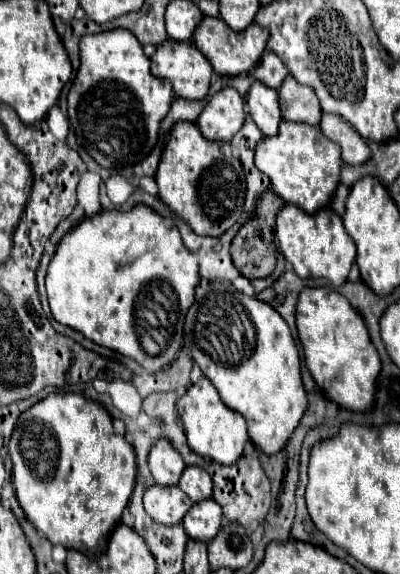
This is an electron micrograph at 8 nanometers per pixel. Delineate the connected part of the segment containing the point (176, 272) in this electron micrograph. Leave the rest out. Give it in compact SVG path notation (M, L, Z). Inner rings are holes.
M139 204L139 206L135 206L135 208L127 210L127 212L101 210L101 212L95 214L93 218L83 218L83 220L81 220L69 234L65 234L63 240L59 242L59 248L57 248L55 256L51 258L51 264L49 264L47 276L45 276L49 308L51 308L51 314L53 314L53 318L55 318L57 322L61 322L61 324L65 324L65 326L69 326L69 328L81 332L85 338L93 340L93 342L99 344L99 346L105 346L105 348L115 350L115 352L119 352L119 354L123 354L123 356L127 356L127 358L133 358L133 360L139 362L149 374L159 372L161 368L169 366L169 364L177 358L177 352L179 352L179 348L181 348L181 344L183 344L183 324L185 324L185 316L187 316L189 306L193 304L195 286L197 286L197 284L199 284L199 260L197 260L197 256L195 256L193 252L189 252L189 250L183 246L181 236L179 236L179 230L177 230L177 226L173 224L173 220L171 220L171 218L165 218L165 216L161 216L161 214L157 214L155 210L151 210L149 206L143 206L143 204ZM135 304L147 306L147 308L143 308L143 310L151 310L151 312L155 314L155 320L157 320L157 322L151 322L151 324L155 324L155 330L151 332L151 338L157 342L159 352L153 354L153 356L147 354L147 352L141 348L141 344L139 344L139 330L135 328Z

